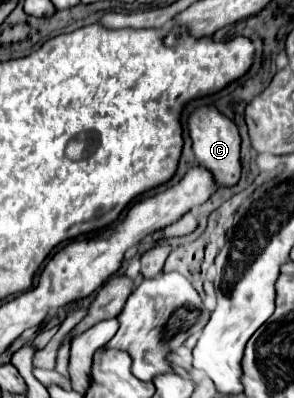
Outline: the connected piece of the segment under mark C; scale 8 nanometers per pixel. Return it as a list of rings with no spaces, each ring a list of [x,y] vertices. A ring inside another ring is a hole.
[[[214,106],[196,108],[190,114],[188,120],[190,138],[192,138],[192,150],[196,154],[196,160],[212,174],[214,182],[218,186],[234,186],[240,180],[240,134],[236,124],[220,114]]]

